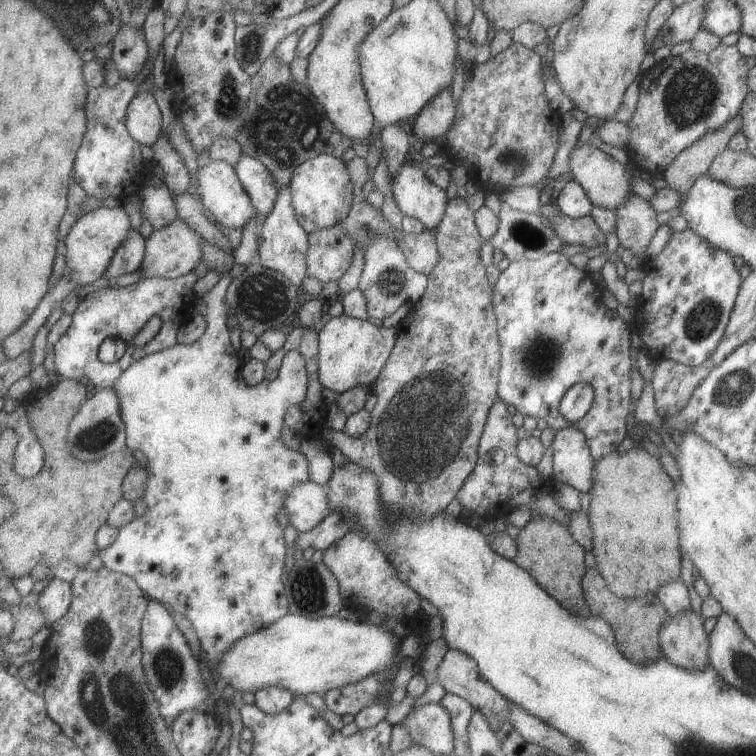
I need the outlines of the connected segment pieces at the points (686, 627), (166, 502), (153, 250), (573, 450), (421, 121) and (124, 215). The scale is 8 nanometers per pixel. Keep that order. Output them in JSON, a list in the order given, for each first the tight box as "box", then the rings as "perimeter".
[{"box":[659,610,709,670],"perimeter":[[[691,610],[679,616],[670,616],[659,628],[659,648],[663,658],[683,670],[703,670],[709,666],[708,633],[703,628],[702,617]]]},{"box":[100,272,311,690],"perimeter":[[[225,272],[218,283],[211,289],[206,296],[208,301],[208,311],[206,314],[207,327],[205,334],[195,342],[195,344],[181,344],[173,348],[162,350],[143,357],[134,362],[126,372],[121,374],[121,378],[115,382],[113,388],[119,395],[123,420],[127,428],[127,445],[131,450],[140,450],[148,459],[149,486],[145,494],[145,502],[149,506],[145,516],[136,516],[131,524],[126,524],[120,528],[119,536],[115,544],[106,549],[100,549],[101,560],[109,570],[127,574],[139,583],[139,586],[145,590],[149,599],[157,600],[166,605],[171,611],[175,610],[190,619],[194,630],[199,638],[200,648],[206,655],[208,668],[211,670],[213,679],[217,688],[221,690],[225,684],[217,672],[217,664],[221,662],[223,654],[233,649],[235,642],[244,635],[265,630],[275,624],[280,618],[290,613],[290,598],[286,591],[286,583],[283,582],[283,572],[285,572],[285,558],[289,554],[287,542],[283,542],[285,534],[283,528],[277,520],[279,510],[284,509],[285,498],[289,490],[293,490],[297,484],[304,484],[311,479],[309,476],[309,461],[307,457],[297,450],[287,446],[283,440],[283,429],[286,426],[287,411],[291,406],[303,402],[308,394],[307,366],[306,358],[299,350],[290,350],[287,356],[281,362],[279,376],[275,380],[266,378],[258,385],[249,386],[241,374],[239,368],[239,356],[231,344],[231,331],[228,321],[230,308],[226,303],[228,288],[235,280],[229,272]]]},{"box":[137,217,207,279],"perimeter":[[[181,217],[171,222],[163,230],[155,232],[146,239],[146,256],[140,270],[137,272],[140,278],[153,278],[161,276],[165,279],[176,279],[189,272],[193,272],[200,262],[203,262],[203,244],[207,241],[197,230],[191,228],[190,223]]]},{"box":[550,426,595,493],"perimeter":[[[567,426],[556,430],[550,446],[552,479],[571,486],[579,493],[588,493],[593,486],[595,460],[583,434],[575,426]]]},{"box":[411,89,455,143],"perimeter":[[[451,89],[441,90],[413,118],[411,134],[423,143],[441,138],[454,121],[455,105]]]},{"box":[63,204,133,285],"perimeter":[[[122,204],[119,207],[112,208],[102,206],[79,217],[75,224],[71,226],[70,232],[63,237],[66,247],[66,273],[64,276],[69,276],[69,278],[78,285],[101,284],[118,248],[123,242],[127,241],[127,236],[129,236],[129,232],[131,232],[131,228],[133,228],[131,216],[129,216],[129,212],[123,208]]]}]

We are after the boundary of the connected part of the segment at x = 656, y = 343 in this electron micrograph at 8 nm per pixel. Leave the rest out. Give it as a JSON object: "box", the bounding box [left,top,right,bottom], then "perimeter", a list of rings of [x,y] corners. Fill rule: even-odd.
{"box":[630,227,742,368],"perimeter":[[[689,227],[680,232],[672,232],[669,241],[657,256],[645,257],[641,261],[645,277],[641,280],[642,288],[637,296],[634,319],[630,326],[641,340],[640,349],[646,351],[656,362],[667,359],[691,368],[703,364],[715,352],[723,336],[742,281],[733,266],[732,257],[719,248],[713,248]]]}

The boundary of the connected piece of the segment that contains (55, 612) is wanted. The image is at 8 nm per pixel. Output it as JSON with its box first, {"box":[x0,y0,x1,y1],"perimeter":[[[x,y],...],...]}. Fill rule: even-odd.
{"box":[35,579,73,628],"perimeter":[[[53,579],[50,581],[45,589],[38,596],[35,604],[39,605],[47,628],[51,628],[52,624],[59,622],[71,608],[73,601],[73,587],[72,583]]]}

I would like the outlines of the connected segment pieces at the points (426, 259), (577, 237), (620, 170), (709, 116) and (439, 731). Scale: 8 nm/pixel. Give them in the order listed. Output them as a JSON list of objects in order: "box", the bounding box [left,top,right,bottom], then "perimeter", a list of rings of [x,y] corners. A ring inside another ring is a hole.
[{"box":[396,230,439,276],"perimeter":[[[423,230],[419,234],[401,234],[396,239],[399,250],[415,272],[427,276],[439,260],[435,233]]]},{"box":[546,214,607,248],"perimeter":[[[590,214],[572,219],[570,216],[546,218],[555,234],[566,243],[585,248],[607,246],[606,236],[599,230]]]},{"box":[569,143,631,210],"perimeter":[[[589,143],[574,146],[569,152],[569,173],[575,182],[585,191],[592,206],[605,208],[605,210],[617,210],[627,196],[631,194],[631,174],[627,174],[627,164],[620,164],[611,156],[603,153]]]},{"box":[624,44,749,175],"perimeter":[[[720,44],[707,54],[695,52],[690,48],[683,54],[669,55],[641,72],[636,81],[638,99],[635,110],[631,120],[626,122],[629,128],[629,142],[624,152],[631,165],[636,170],[646,171],[651,175],[661,174],[683,148],[695,142],[695,139],[702,137],[706,132],[719,130],[727,120],[735,118],[743,99],[749,92],[745,82],[748,74],[745,60],[746,57],[739,54],[735,45]]]},{"box":[400,702,454,755],"perimeter":[[[439,702],[412,707],[400,722],[409,732],[409,738],[418,745],[441,755],[454,752],[451,720]]]}]

